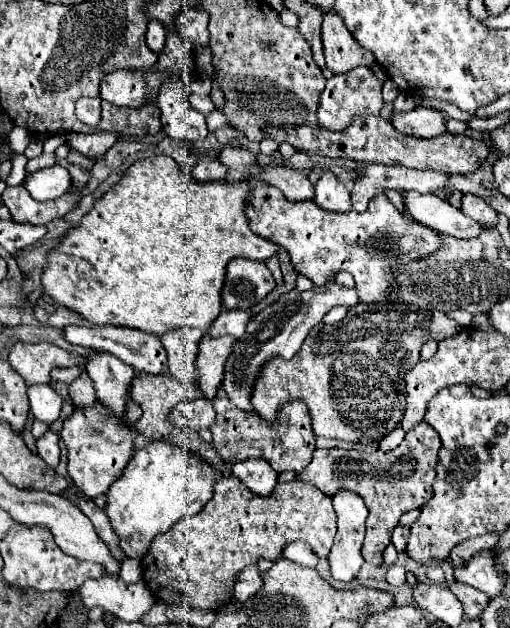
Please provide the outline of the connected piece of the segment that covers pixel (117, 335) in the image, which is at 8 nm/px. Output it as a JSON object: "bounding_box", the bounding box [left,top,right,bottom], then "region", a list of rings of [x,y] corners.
{"bounding_box":[64,326,168,374],"region":[[[66,326],[64,330],[66,330],[64,336],[66,336],[66,340],[70,340],[70,344],[88,346],[98,352],[114,354],[122,362],[130,364],[136,372],[146,372],[146,374],[164,374],[166,372],[166,366],[168,366],[166,350],[164,350],[160,338],[156,338],[156,334],[140,334],[138,330],[120,330],[116,326],[108,326],[108,328],[104,326],[104,330],[92,330],[92,328],[84,328],[84,326]]]}

